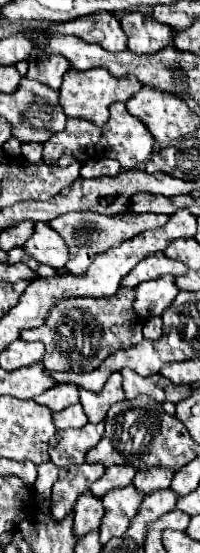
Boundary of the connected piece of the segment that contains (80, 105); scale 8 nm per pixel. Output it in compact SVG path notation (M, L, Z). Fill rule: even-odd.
M93 68L93 70L67 70L63 76L63 84L61 84L61 106L65 110L67 116L73 118L85 118L97 126L103 126L107 122L107 110L109 104L113 102L127 102L133 94L137 94L141 90L141 84L137 78L127 76L127 78L113 78L107 70L103 68Z

